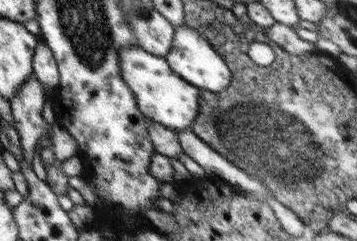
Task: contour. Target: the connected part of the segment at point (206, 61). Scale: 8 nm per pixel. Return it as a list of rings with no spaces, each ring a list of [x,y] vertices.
[[[185,23],[174,28],[172,49],[164,59],[178,77],[199,90],[219,93],[219,91],[225,91],[231,85],[231,68],[223,61],[221,54],[217,54],[212,49],[212,45],[209,45],[209,41],[201,33],[197,33],[195,29],[191,29]]]

